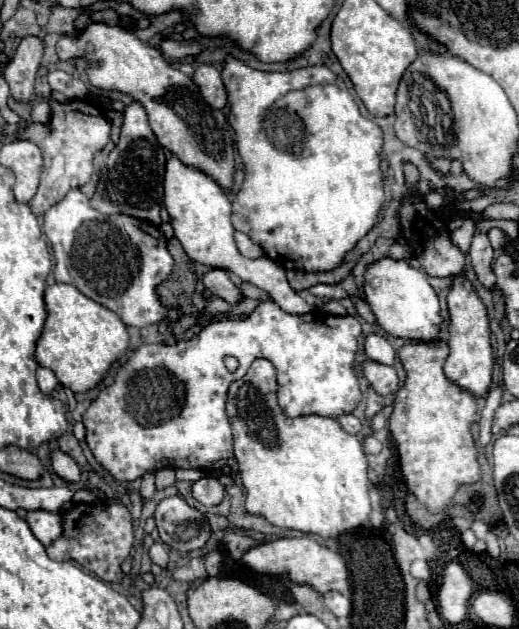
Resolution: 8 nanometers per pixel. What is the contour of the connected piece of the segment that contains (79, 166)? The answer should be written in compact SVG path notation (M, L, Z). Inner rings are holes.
M50 95L44 99L50 105L50 121L48 123L28 123L26 127L16 129L18 139L32 141L40 147L44 165L40 175L40 185L36 195L28 201L28 207L32 215L40 217L50 207L54 207L58 201L64 199L64 195L72 187L82 187L90 175L92 175L92 159L96 151L100 151L110 141L110 123L98 109L98 105L82 99L72 99L66 103L54 101Z

